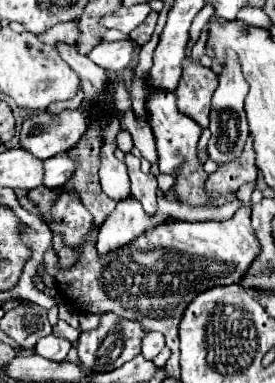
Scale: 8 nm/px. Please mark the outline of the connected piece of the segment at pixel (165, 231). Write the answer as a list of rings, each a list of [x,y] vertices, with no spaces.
[[[256,182],[244,184],[238,188],[238,200],[242,200],[246,206],[240,208],[230,220],[194,222],[194,224],[192,222],[166,222],[166,224],[160,224],[160,226],[140,234],[132,244],[110,250],[108,254],[98,254],[98,250],[96,250],[98,230],[94,228],[94,218],[82,206],[80,196],[76,192],[62,188],[54,200],[54,206],[50,208],[50,216],[44,216],[42,212],[38,212],[36,204],[26,194],[20,196],[20,204],[24,210],[38,216],[52,230],[52,234],[60,234],[64,246],[68,246],[80,254],[80,260],[74,266],[60,268],[58,266],[58,252],[52,248],[52,244],[44,252],[46,270],[50,276],[56,278],[56,288],[60,292],[60,298],[68,306],[72,306],[78,312],[88,312],[88,314],[98,314],[98,316],[112,312],[118,318],[136,320],[136,322],[140,322],[140,326],[146,332],[162,332],[166,338],[166,346],[172,350],[172,356],[180,356],[178,324],[184,316],[186,306],[194,300],[196,294],[200,294],[204,290],[238,282],[246,274],[250,260],[254,260],[254,256],[258,256],[258,240],[250,228],[250,206],[248,206],[250,194],[254,192],[254,188],[256,188]]]

